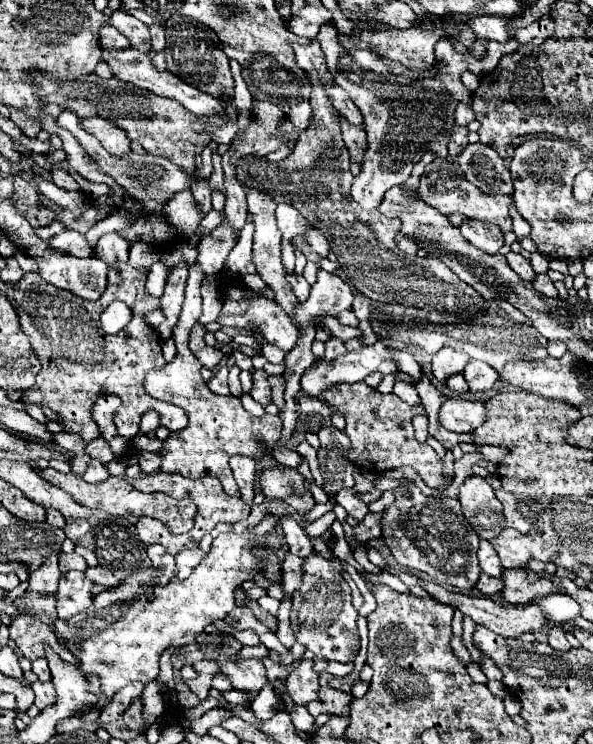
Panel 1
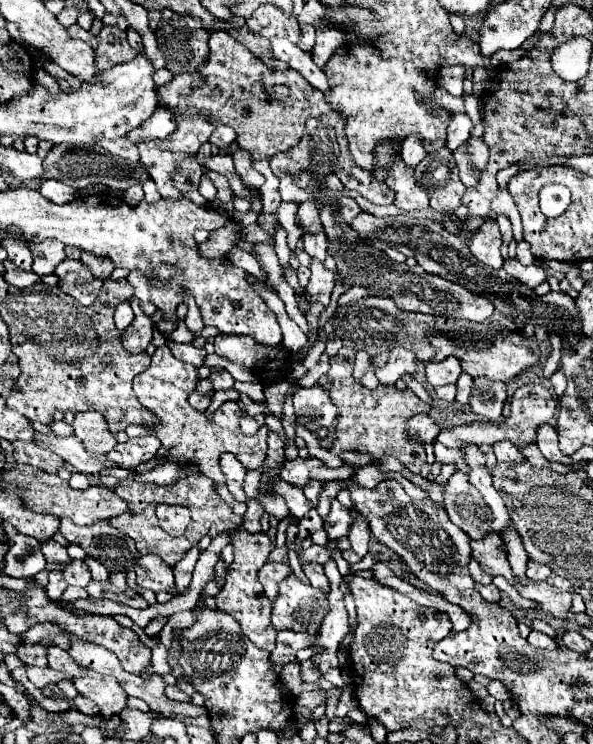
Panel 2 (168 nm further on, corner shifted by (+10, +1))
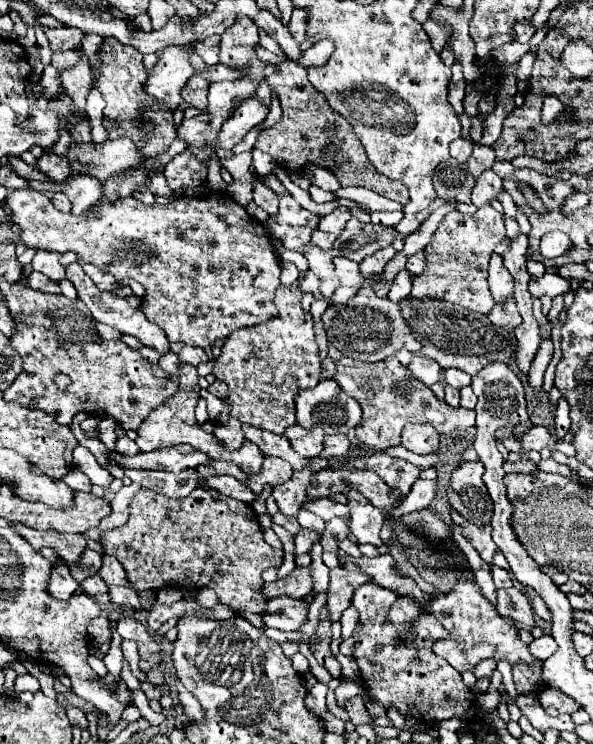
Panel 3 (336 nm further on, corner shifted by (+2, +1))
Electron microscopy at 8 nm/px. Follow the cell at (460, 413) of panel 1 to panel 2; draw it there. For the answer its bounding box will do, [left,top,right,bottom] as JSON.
[408,413,440,443]

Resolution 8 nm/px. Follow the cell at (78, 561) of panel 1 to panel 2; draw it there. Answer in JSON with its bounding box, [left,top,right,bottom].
[62,559,90,587]

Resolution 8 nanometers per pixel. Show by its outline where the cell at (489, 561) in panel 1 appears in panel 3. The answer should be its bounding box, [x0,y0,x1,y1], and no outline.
[492,567,514,589]

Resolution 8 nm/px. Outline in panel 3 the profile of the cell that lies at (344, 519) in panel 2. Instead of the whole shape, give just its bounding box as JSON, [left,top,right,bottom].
[320,519,350,569]

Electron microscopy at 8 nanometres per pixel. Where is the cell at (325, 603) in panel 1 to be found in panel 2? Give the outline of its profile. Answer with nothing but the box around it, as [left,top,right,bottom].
[272,573,328,635]

